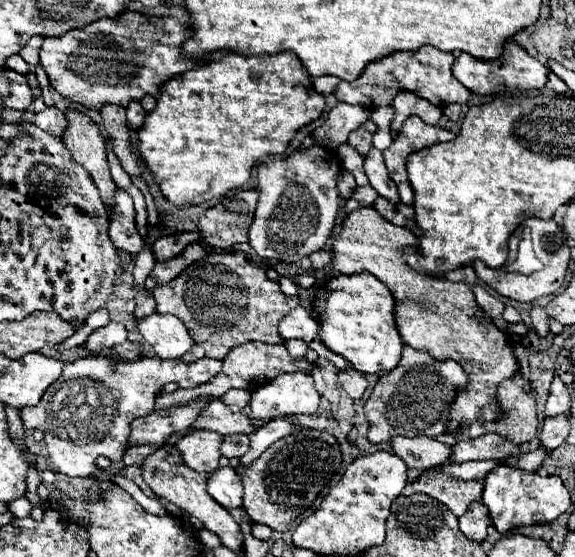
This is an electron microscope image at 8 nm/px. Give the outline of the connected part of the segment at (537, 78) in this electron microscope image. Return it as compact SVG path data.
M511 40L504 44L502 58L496 60L480 60L474 58L472 54L462 52L456 58L452 72L458 78L458 82L462 82L474 94L498 94L498 92L506 92L506 88L520 92L534 92L534 90L542 90L544 84L548 82L548 68L542 66L534 56L530 56L522 46Z

